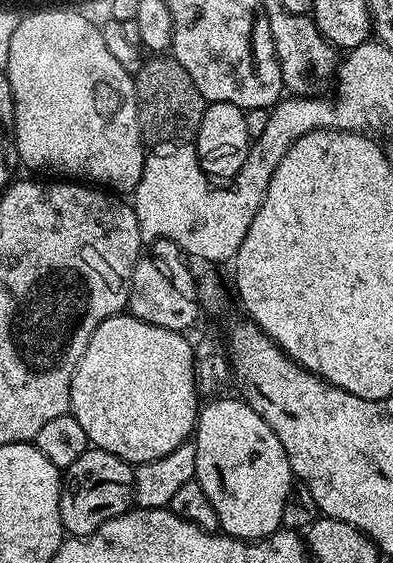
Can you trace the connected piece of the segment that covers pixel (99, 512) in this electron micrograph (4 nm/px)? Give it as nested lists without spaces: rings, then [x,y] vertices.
[[[87,449],[70,467],[65,468],[60,493],[60,521],[67,536],[87,535],[104,521],[120,517],[134,503],[134,467],[107,451]]]

